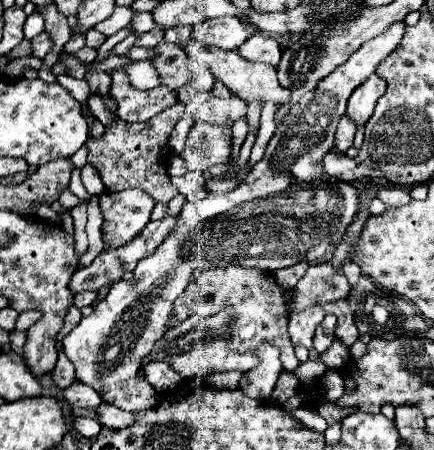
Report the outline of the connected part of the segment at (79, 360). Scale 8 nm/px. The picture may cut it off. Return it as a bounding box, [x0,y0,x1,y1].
[64,21,406,411]

